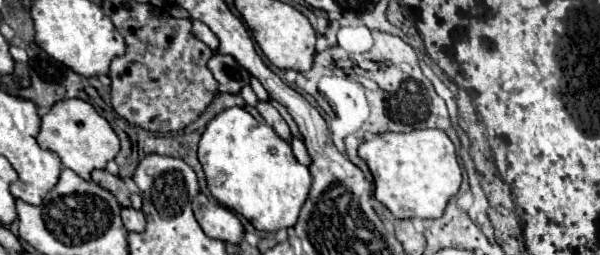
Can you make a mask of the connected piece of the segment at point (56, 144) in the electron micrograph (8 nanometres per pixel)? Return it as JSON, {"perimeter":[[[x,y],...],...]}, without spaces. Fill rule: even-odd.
{"perimeter":[[[64,99],[54,103],[42,117],[38,145],[58,153],[62,165],[72,169],[82,179],[90,179],[94,169],[104,169],[106,161],[114,159],[120,151],[120,139],[110,123],[84,99]]]}

